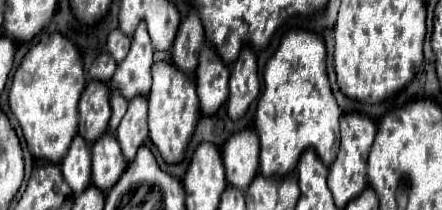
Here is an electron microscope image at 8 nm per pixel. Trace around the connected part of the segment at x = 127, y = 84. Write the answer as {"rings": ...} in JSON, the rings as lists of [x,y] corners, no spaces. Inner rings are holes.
{"rings":[[[141,23],[133,35],[129,55],[117,65],[111,77],[111,91],[119,91],[127,101],[151,91],[151,67],[153,67],[153,45],[145,23]]]}

